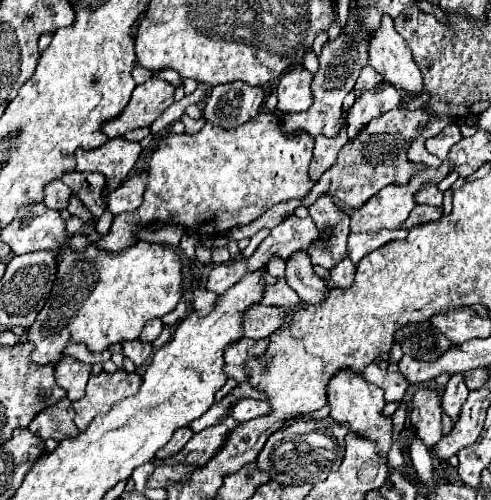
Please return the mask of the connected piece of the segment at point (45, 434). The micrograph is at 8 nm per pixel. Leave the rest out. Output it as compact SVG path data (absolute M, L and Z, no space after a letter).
M63 398L57 404L45 408L41 414L37 414L37 418L29 424L29 430L37 434L41 440L73 438L79 434L73 418L75 418L75 410L71 406L71 400Z

